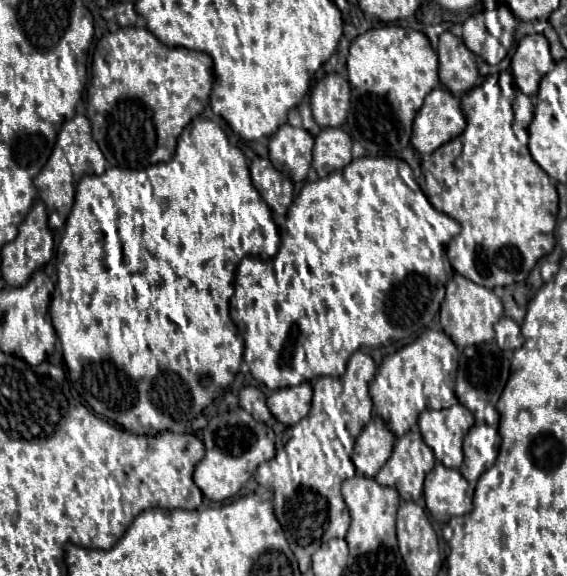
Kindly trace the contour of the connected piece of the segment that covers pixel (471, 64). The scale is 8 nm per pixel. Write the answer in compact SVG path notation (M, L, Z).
M443 33L439 37L439 79L455 97L475 87L479 73L475 55L465 47L465 43L453 33Z

